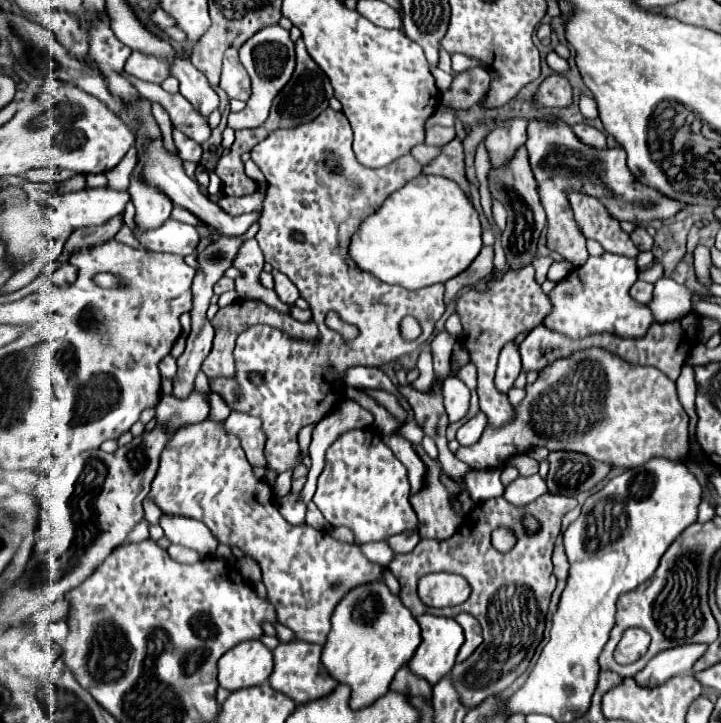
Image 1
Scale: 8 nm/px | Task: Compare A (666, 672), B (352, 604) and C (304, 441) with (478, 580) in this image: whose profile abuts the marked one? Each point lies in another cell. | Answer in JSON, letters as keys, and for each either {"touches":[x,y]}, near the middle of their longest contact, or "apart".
{"A":"apart","B":{"touches":[406,607]},"C":"apart"}

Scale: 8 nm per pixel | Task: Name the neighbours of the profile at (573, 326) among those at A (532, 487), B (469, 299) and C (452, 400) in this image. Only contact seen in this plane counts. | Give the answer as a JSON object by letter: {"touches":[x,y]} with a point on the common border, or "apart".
{"A":"apart","B":{"touches":[551,308]},"C":"apart"}

